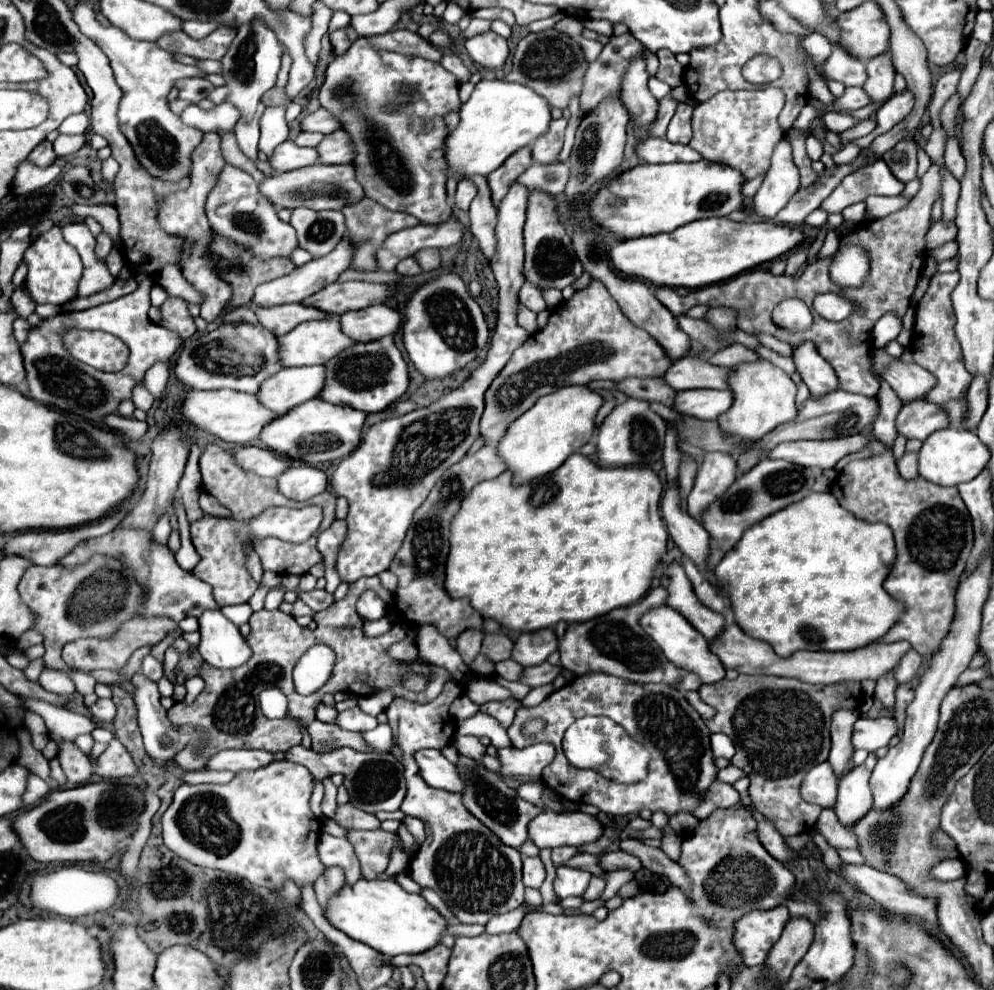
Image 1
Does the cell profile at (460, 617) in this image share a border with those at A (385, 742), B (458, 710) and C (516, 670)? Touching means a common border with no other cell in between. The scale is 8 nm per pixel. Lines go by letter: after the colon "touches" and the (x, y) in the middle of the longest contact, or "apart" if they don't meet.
A: apart
B: apart
C: apart

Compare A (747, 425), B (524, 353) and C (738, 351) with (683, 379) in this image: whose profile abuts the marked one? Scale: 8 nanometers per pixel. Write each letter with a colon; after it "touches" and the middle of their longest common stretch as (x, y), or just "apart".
A: touches (728, 378)
B: touches (666, 370)
C: touches (717, 364)

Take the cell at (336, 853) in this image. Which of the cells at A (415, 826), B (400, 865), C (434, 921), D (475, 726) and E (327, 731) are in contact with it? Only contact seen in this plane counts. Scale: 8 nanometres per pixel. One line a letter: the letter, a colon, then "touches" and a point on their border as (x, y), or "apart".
A: apart
B: apart
C: touches (353, 882)
D: apart
E: apart

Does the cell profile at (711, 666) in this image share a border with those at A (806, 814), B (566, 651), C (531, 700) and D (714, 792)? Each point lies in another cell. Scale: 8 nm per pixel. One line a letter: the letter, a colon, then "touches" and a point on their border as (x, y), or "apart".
A: touches (714, 682)
B: touches (656, 642)
C: apart
D: apart

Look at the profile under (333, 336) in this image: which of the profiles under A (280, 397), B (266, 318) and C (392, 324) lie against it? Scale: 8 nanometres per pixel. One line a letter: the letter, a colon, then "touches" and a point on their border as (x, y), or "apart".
A: touches (302, 366)
B: touches (302, 322)
C: touches (343, 332)

